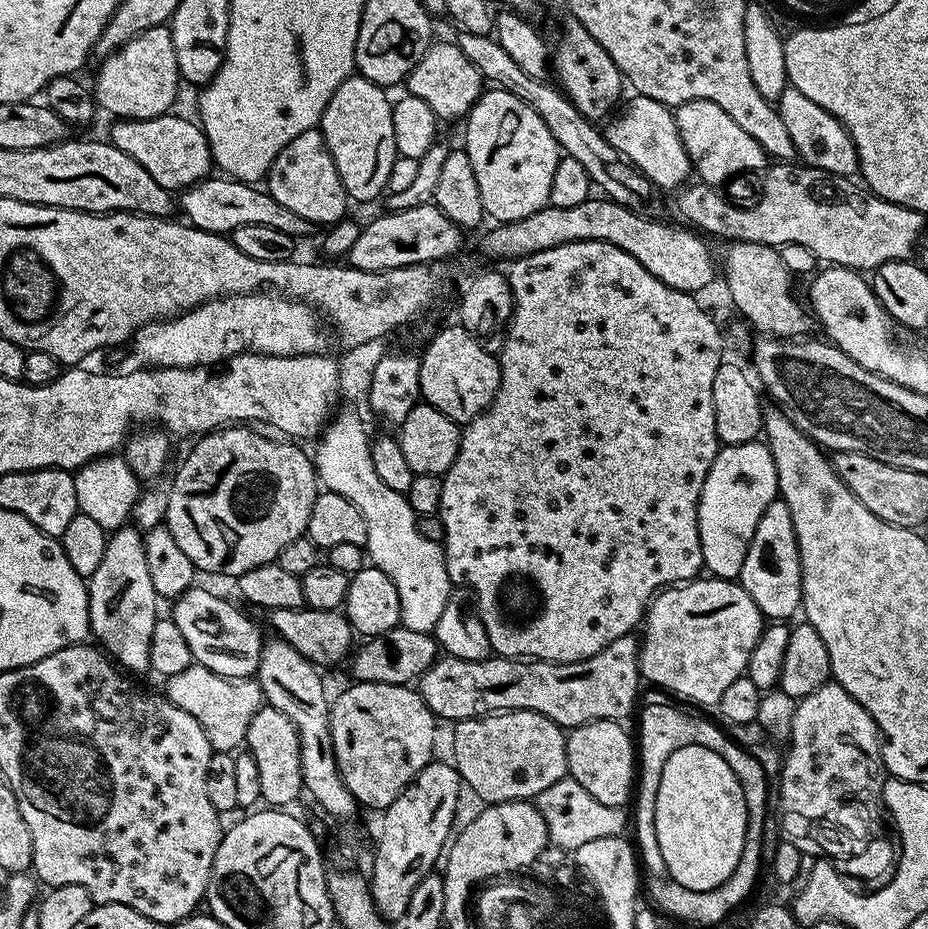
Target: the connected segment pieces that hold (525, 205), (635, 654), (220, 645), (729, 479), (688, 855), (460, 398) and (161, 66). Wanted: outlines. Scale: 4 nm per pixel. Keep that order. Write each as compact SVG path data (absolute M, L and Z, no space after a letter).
M493 87L491 90L481 91L476 104L472 107L471 112L466 117L468 129L464 132L464 144L462 144L463 151L468 153L470 158L470 166L474 166L474 178L478 178L478 194L482 194L482 206L485 213L489 217L493 216L493 221L507 222L510 220L521 220L530 214L534 214L538 210L542 210L548 204L550 198L550 181L554 178L554 166L558 166L562 155L562 149L557 144L554 134L550 134L550 130L546 126L546 122L542 122L542 118L538 118L538 114L530 107L525 100L520 100L514 94L503 92L501 88Z
M629 634L618 638L614 642L610 642L610 646L603 648L598 654L594 654L585 660L578 662L570 662L569 664L555 664L554 662L546 662L545 660L534 660L531 658L513 658L511 656L497 656L495 654L488 657L487 660L463 660L457 656L441 655L432 664L430 670L426 670L420 676L418 681L418 691L421 698L426 702L426 706L432 712L433 716L441 721L452 720L451 722L459 722L461 720L472 720L476 716L490 716L501 710L517 712L518 710L526 710L527 712L537 712L546 718L550 718L561 728L571 730L573 728L581 728L584 724L589 724L592 720L615 720L623 721L623 716L628 716L632 712L632 707L636 704L636 695L640 692L640 684L642 685L642 677L640 675L640 640L635 635Z
M200 587L187 588L176 597L170 612L170 619L176 623L178 630L182 630L186 646L190 646L193 661L214 670L214 674L229 676L232 680L255 677L265 642L265 637L260 636L259 626L243 612L243 607L235 608L230 601Z
M753 442L750 444L729 444L721 447L716 453L714 462L710 466L710 474L706 474L706 482L702 486L702 494L700 495L700 505L698 506L698 534L702 542L702 558L704 559L704 568L707 569L715 579L718 580L736 580L742 570L742 562L746 562L746 550L750 550L750 538L754 538L754 529L758 527L758 518L762 518L762 514L766 510L766 506L770 506L772 500L777 499L780 490L778 482L778 470L776 463L772 457L772 451L768 449L767 443Z
M682 746L666 758L654 802L658 850L669 877L690 891L712 891L731 875L742 856L747 830L746 799L734 770L706 746Z
M459 326L444 328L424 348L424 354L420 359L420 395L423 403L434 406L446 418L450 418L456 424L467 426L474 418L478 418L490 405L496 396L500 385L500 361L495 355L492 356L483 348L481 341L472 333Z
M171 27L151 28L126 42L116 52L112 52L99 61L100 69L96 72L94 99L101 109L104 108L112 118L122 120L149 120L173 111L172 103L176 100L176 91L182 87L178 70L178 54L174 54L174 38Z

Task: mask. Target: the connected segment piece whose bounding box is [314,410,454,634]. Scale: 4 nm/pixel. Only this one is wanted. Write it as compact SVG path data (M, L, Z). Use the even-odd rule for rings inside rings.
M355 410L335 413L334 419L319 437L320 445L314 451L319 483L329 492L350 498L350 502L362 510L368 535L367 559L382 570L382 574L386 574L386 578L390 578L398 589L401 625L410 630L435 633L442 610L446 610L454 596L454 585L448 577L444 561L444 549L430 542L430 538L422 538L422 534L418 534L417 514L410 506L407 495L390 490L390 486L378 478L378 470L374 470L372 461L370 435L364 428L365 421Z

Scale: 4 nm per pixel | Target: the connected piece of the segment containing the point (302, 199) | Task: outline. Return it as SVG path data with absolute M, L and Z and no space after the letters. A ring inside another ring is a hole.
M319 130L298 134L274 158L272 169L266 177L266 191L286 210L306 218L314 226L331 226L343 219L350 207L348 196L344 193L342 178L334 166L334 158L326 146L324 136Z

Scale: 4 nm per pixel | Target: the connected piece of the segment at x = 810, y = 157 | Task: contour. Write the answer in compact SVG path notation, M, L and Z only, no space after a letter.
M790 86L782 90L778 101L778 111L782 123L786 125L786 130L794 141L797 157L809 168L817 168L830 173L831 176L849 178L859 173L858 150L850 134L842 126L842 122L838 122L838 118L834 118L830 110L822 110L822 106L818 106L818 102L814 102L811 98L806 98L802 90Z

